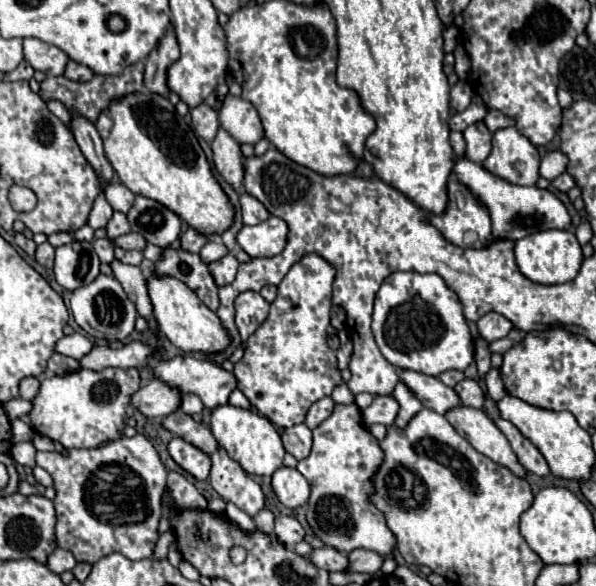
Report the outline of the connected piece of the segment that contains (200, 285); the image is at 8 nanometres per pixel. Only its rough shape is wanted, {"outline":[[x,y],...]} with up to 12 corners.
{"outline":[[166,247],[154,275],[186,283],[218,309],[218,285],[198,253]]}

